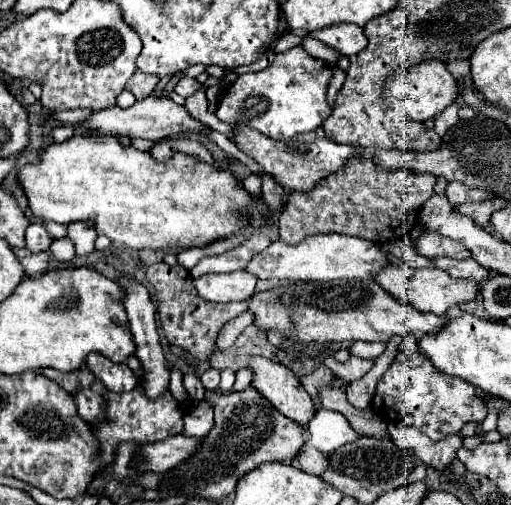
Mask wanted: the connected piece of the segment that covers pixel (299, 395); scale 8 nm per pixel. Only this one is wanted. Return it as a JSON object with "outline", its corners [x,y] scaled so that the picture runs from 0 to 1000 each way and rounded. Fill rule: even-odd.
{"outline":[[[511,703],[491,707],[483,727],[495,735],[495,770],[526,790],[546,818],[601,846],[605,830],[616,822],[616,806],[605,778],[585,758],[585,747],[566,727]]]}

